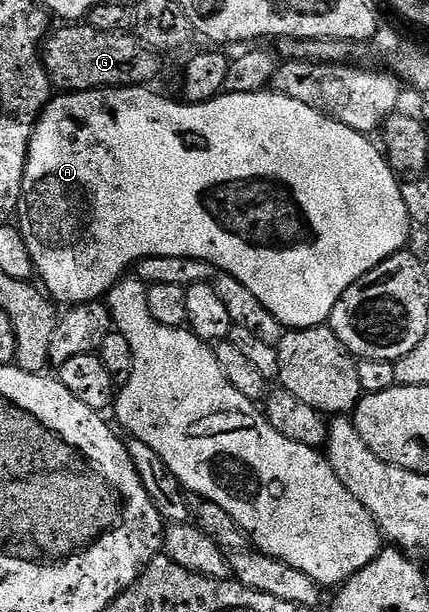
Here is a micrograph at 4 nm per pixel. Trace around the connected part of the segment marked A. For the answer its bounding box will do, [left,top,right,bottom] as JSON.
[16,85,412,329]

